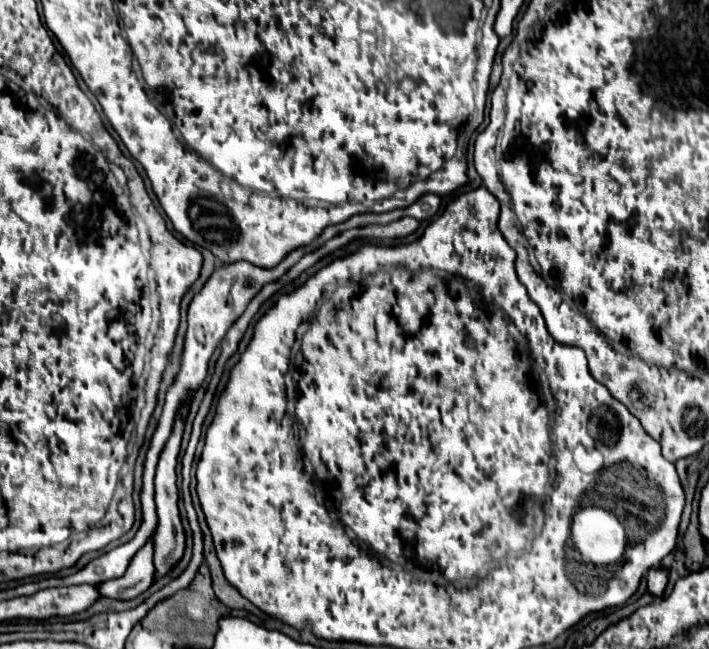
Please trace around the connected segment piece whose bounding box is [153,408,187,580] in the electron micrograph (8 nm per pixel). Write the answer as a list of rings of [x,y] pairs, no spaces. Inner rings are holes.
[[[187,408],[181,410],[179,418],[175,420],[173,426],[173,436],[169,438],[169,442],[165,444],[165,450],[159,458],[159,466],[157,466],[157,474],[155,474],[155,502],[157,502],[157,514],[159,514],[159,524],[157,530],[153,534],[153,564],[155,564],[155,580],[163,578],[167,574],[167,566],[163,564],[165,554],[173,554],[175,560],[183,558],[185,552],[185,530],[181,524],[181,516],[179,516],[179,490],[177,490],[177,474],[175,474],[175,466],[177,466],[177,454],[179,454],[179,444],[181,444],[181,434],[183,434],[183,418],[187,416]]]

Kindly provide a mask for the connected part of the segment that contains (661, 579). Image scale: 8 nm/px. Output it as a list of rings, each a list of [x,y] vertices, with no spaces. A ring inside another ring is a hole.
[[[657,566],[657,568],[651,568],[649,574],[647,574],[647,582],[649,582],[649,592],[653,596],[661,596],[665,586],[667,586],[667,576],[669,576],[669,570],[663,568],[663,566]]]

